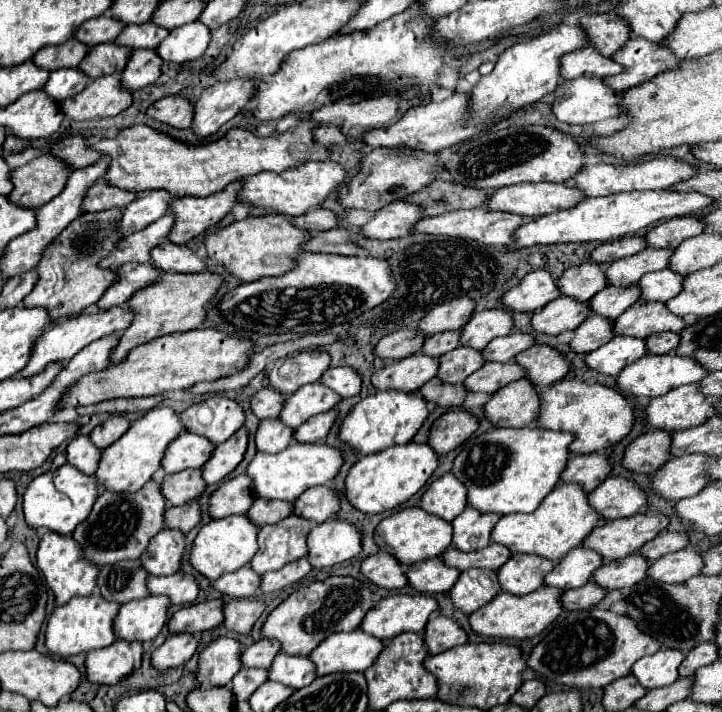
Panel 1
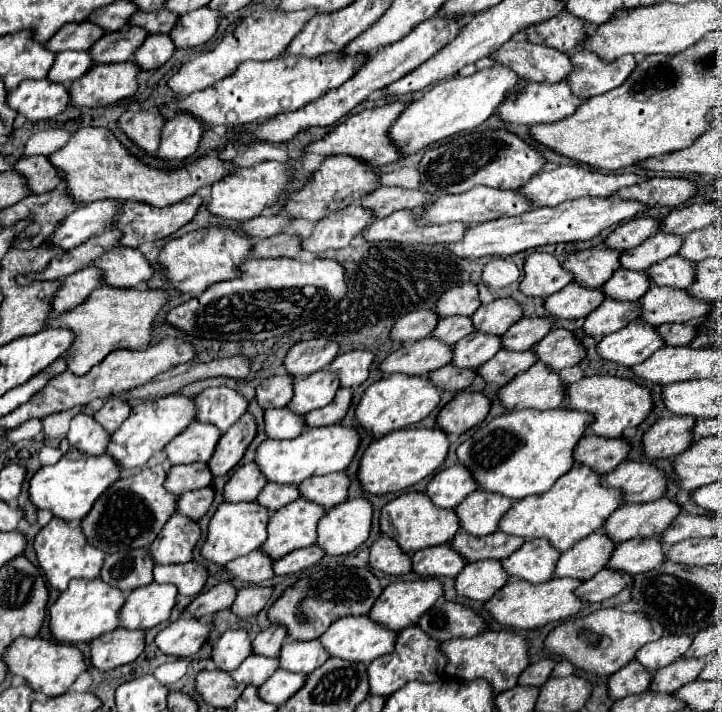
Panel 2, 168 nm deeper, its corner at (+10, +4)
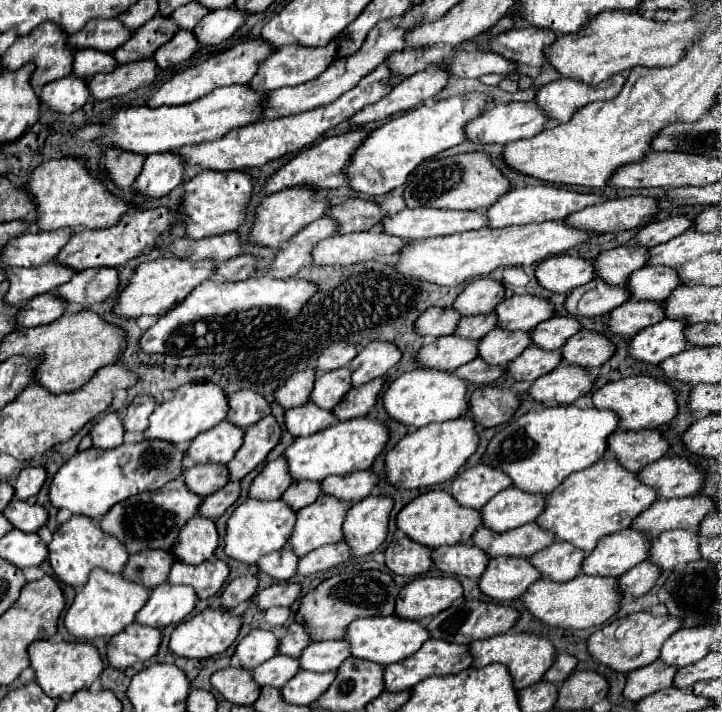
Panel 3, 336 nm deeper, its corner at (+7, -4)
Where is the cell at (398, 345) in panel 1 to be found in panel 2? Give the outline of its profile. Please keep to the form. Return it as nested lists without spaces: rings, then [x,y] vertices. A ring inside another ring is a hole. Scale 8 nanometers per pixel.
[[[414,310],[400,318],[392,328],[392,338],[396,342],[416,342],[434,332],[438,324],[438,316],[434,310]]]

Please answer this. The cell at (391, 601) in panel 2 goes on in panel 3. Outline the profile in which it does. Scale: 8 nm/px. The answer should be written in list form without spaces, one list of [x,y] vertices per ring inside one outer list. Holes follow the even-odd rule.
[[[425,576],[425,578],[417,578],[413,582],[409,582],[407,586],[401,588],[397,602],[395,602],[395,616],[403,618],[403,620],[415,620],[415,622],[423,622],[429,620],[431,616],[443,612],[443,608],[451,606],[451,602],[455,598],[463,596],[463,588],[461,584],[451,578],[451,576]]]

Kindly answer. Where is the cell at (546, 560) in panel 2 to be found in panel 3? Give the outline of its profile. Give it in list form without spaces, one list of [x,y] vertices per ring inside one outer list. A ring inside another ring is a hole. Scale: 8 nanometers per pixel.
[[[555,540],[545,550],[539,550],[529,558],[533,568],[541,574],[541,578],[549,578],[551,582],[569,582],[581,570],[581,562],[587,554],[575,550],[569,542]]]

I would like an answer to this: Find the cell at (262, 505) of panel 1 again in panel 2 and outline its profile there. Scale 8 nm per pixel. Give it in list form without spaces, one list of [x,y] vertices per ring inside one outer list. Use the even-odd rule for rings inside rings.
[[[270,482],[270,484],[266,484],[264,490],[260,492],[258,502],[260,502],[262,506],[266,506],[268,510],[276,512],[276,510],[280,510],[282,506],[286,506],[286,504],[298,500],[298,498],[300,498],[298,486],[276,486],[276,484]]]

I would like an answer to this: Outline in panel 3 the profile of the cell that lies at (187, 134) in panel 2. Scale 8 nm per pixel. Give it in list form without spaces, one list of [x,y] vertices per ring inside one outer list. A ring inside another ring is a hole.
[[[175,152],[151,154],[145,160],[143,172],[135,180],[133,190],[147,194],[151,198],[159,198],[177,188],[183,182],[183,174],[185,174],[185,162],[181,154]]]

